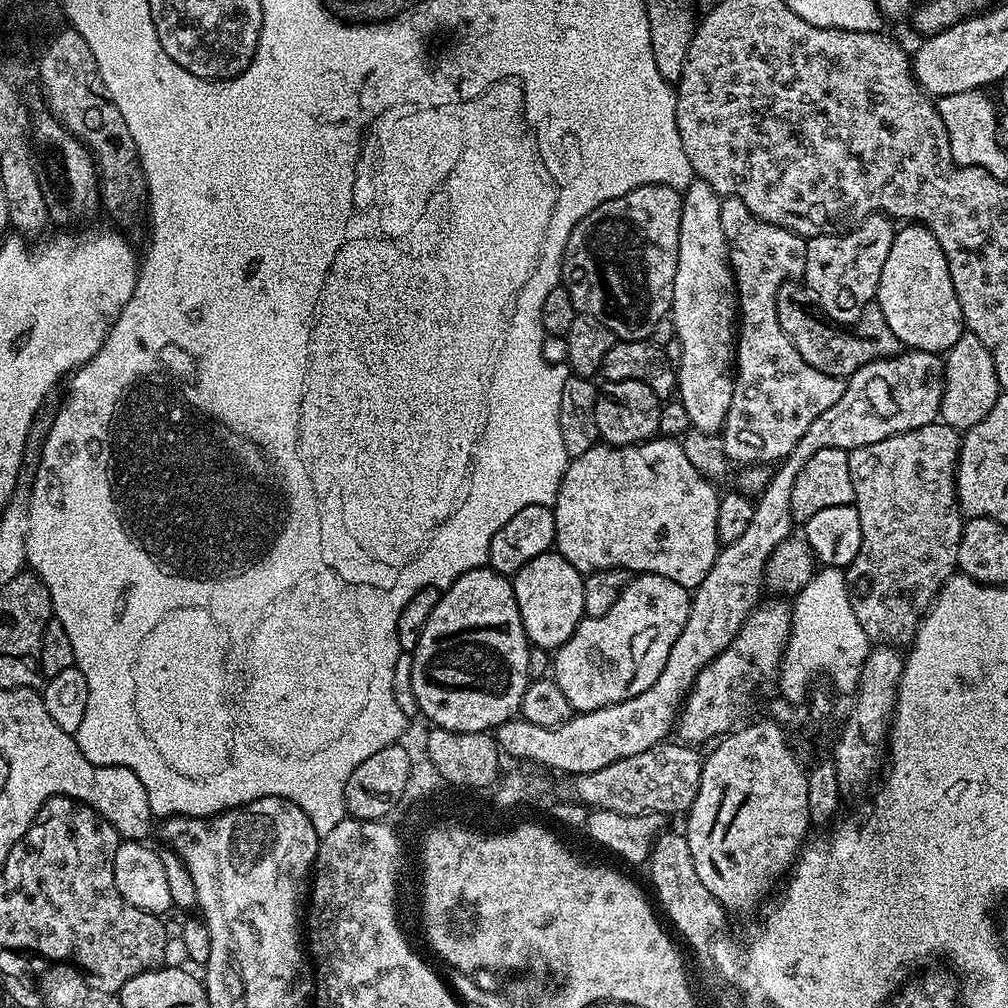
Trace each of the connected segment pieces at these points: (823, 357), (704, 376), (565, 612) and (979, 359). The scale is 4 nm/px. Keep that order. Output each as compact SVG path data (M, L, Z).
M785 282L776 295L778 326L782 326L794 350L798 350L798 354L802 354L804 361L814 366L814 370L827 376L847 378L870 362L900 355L902 351L900 339L894 334L894 330L890 330L890 325L886 322L886 314L882 314L879 304L875 302L867 304L859 320L856 321L854 330L845 330L829 322L823 315L815 311L807 312L802 305L796 304L796 295L799 294L801 285L792 283Z
M693 179L682 196L680 206L680 257L674 274L674 298L670 324L676 327L675 339L682 342L682 362L676 370L676 392L682 406L690 413L692 428L719 433L730 410L734 361L738 343L738 293L732 263L728 260L726 234L722 234L721 196L705 180Z
M543 552L538 558L530 558L522 570L518 570L515 576L511 577L514 598L518 602L518 614L522 618L524 633L528 635L529 645L537 648L555 650L561 648L567 640L572 637L574 630L585 619L584 607L582 606L582 586L584 576L573 564L566 562L566 558L559 552Z
M965 331L958 342L948 349L944 361L944 392L939 417L943 423L965 432L986 418L1000 397L1002 389L997 371L986 346L970 331Z

